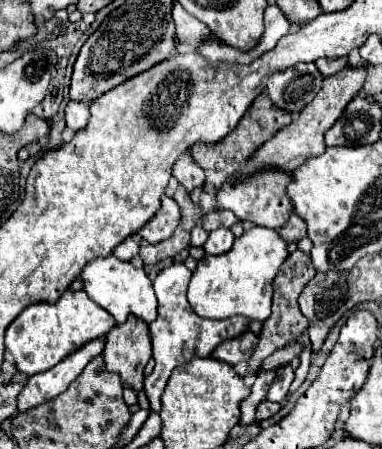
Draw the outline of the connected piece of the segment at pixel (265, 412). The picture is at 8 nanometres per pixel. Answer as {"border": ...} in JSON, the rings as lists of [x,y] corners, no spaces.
{"border":[[[264,400],[264,402],[256,408],[256,422],[270,420],[278,410],[280,410],[278,404],[274,404],[274,402],[270,402],[270,400]]]}

